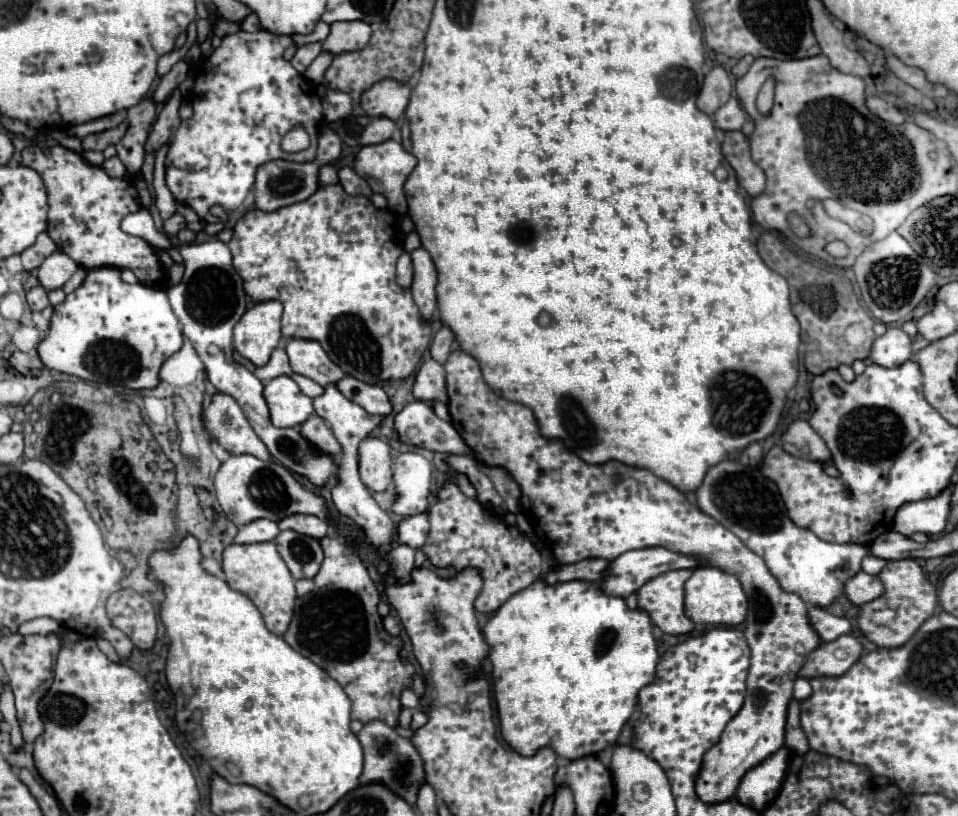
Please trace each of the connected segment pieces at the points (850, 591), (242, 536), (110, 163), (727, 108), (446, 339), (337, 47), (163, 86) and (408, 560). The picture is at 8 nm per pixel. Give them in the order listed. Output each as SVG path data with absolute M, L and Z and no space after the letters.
M860 571L858 575L854 575L846 583L846 595L856 605L864 605L868 601L874 601L882 593L884 593L884 585L882 585L880 577L878 575L868 575L864 571Z
M268 519L252 521L244 527L238 529L238 535L234 537L236 543L262 543L262 541L274 541L276 535L280 533L278 525Z
M118 157L106 159L104 165L102 165L102 169L104 169L110 177L126 177L126 173L128 173L128 169L124 169L124 165L122 165L122 161L120 161Z
M730 97L730 101L724 103L714 113L714 119L716 119L716 127L720 127L722 131L732 131L732 129L742 129L744 121L746 121L746 113L740 107L738 99L736 97Z
M442 327L434 339L432 339L432 345L430 345L430 355L434 361L438 363L444 363L450 355L450 349L452 349L452 341L454 341L454 333L448 329L448 327Z
M340 21L330 25L330 35L322 43L324 51L334 55L342 51L360 51L366 47L372 35L372 25L366 21Z
M178 61L178 63L160 79L156 91L152 93L152 99L154 99L156 103L166 101L168 95L174 91L174 87L178 87L178 85L186 79L186 75L188 75L188 63L186 63L186 61Z
M396 545L388 555L388 563L392 567L392 573L402 583L410 581L410 571L414 569L414 553L416 551L408 545Z

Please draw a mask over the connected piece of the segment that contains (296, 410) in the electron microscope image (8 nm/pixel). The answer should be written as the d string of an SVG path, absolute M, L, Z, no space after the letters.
M280 375L270 381L270 415L276 427L302 425L312 413L312 399L300 391L292 377Z

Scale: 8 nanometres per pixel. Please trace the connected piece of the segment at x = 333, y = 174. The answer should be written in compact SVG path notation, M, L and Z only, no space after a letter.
M324 165L318 171L318 181L322 185L330 185L330 183L338 183L338 171L334 165Z

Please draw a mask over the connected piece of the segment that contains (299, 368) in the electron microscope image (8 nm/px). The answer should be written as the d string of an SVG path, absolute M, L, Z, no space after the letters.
M290 339L286 345L292 371L298 375L304 375L318 385L334 385L338 383L346 373L330 361L330 357L324 353L318 341L306 341L306 339Z

